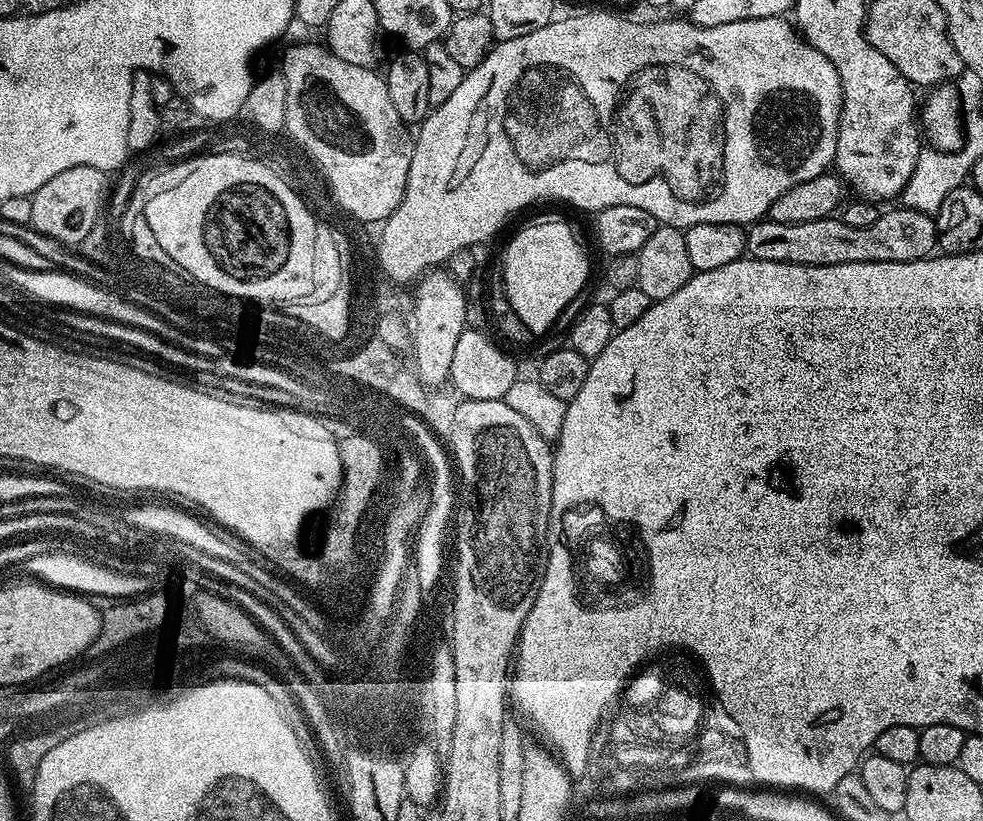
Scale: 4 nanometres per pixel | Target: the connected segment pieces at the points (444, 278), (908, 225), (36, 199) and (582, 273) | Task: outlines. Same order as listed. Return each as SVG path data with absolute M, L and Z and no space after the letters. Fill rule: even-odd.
M429 270L420 277L416 288L416 305L412 308L412 324L410 323L410 353L416 359L414 371L426 386L440 384L450 377L450 362L454 359L454 346L458 346L458 338L466 327L466 292L463 292L461 281L455 280L447 270Z
M897 206L881 211L879 218L870 226L848 226L844 219L835 215L822 218L818 222L798 222L783 224L767 218L761 218L747 229L747 255L762 262L786 262L802 266L838 266L842 262L914 262L926 260L937 251L936 221L931 215L905 206Z
M74 166L70 170L62 170L62 174L54 174L46 186L33 192L32 227L46 234L57 245L72 246L80 244L95 233L102 209L106 204L106 188L104 192L105 173L90 166Z
M560 220L528 224L512 236L504 248L506 298L520 319L525 333L544 332L579 294L588 280L588 256L576 241L572 228Z

